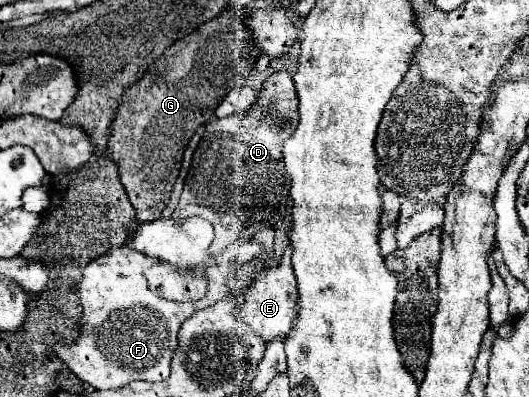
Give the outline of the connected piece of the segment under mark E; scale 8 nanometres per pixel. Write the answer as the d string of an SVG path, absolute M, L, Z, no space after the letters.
M292 247L284 251L282 263L278 267L268 269L268 273L248 289L248 293L244 295L244 303L238 309L238 317L248 327L252 327L264 339L264 343L270 343L274 339L286 341L298 319L298 289L296 289L292 263L290 263L290 253L292 253Z

